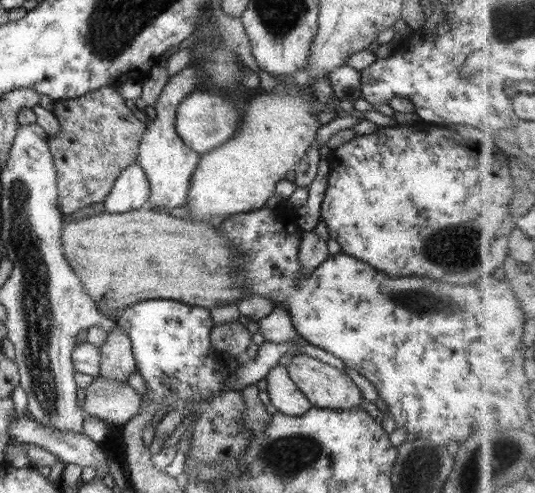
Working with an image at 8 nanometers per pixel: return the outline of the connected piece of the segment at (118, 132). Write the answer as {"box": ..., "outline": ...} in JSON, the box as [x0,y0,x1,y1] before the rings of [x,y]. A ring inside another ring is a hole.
{"box":[48,86,147,217],"outline":[[[102,86],[79,98],[56,101],[53,114],[61,126],[58,135],[48,138],[48,148],[53,154],[57,172],[58,208],[67,217],[107,198],[120,173],[137,161],[139,145],[147,125],[134,116],[132,105],[122,98],[117,86]]]}

